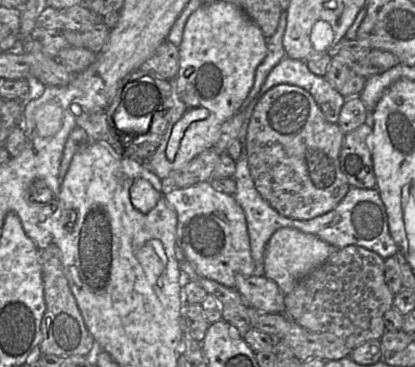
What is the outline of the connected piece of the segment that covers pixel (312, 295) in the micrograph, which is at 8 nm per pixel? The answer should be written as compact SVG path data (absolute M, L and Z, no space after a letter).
M357 245L337 249L285 295L284 313L308 330L329 333L341 338L351 350L366 341L380 340L385 332L384 314L393 306L395 295L385 282L384 260L377 253Z

